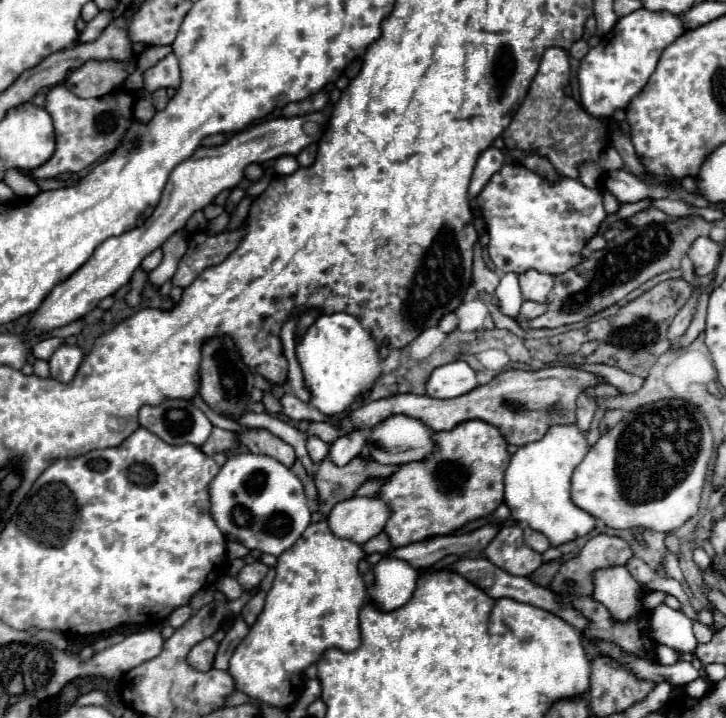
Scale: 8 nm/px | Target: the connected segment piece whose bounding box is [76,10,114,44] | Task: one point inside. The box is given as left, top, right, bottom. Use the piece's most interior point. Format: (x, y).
(94, 27)

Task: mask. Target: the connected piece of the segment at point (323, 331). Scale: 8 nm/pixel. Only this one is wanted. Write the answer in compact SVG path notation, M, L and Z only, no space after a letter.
M336 312L322 314L314 324L296 338L296 358L304 372L304 386L310 392L310 406L318 408L324 416L342 414L356 396L368 392L380 378L382 358L378 354L378 342L360 324L358 316Z

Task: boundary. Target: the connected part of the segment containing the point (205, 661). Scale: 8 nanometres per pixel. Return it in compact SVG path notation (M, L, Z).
M206 638L202 642L198 642L190 652L188 652L188 658L190 658L190 666L196 668L196 670L210 670L212 668L212 662L214 662L214 656L216 656L216 650L218 650L218 644L212 640L212 638Z

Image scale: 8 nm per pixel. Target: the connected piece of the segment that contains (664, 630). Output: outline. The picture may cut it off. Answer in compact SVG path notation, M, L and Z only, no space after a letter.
M666 604L650 612L650 634L658 644L670 646L678 652L692 652L698 644L692 634L692 620Z

